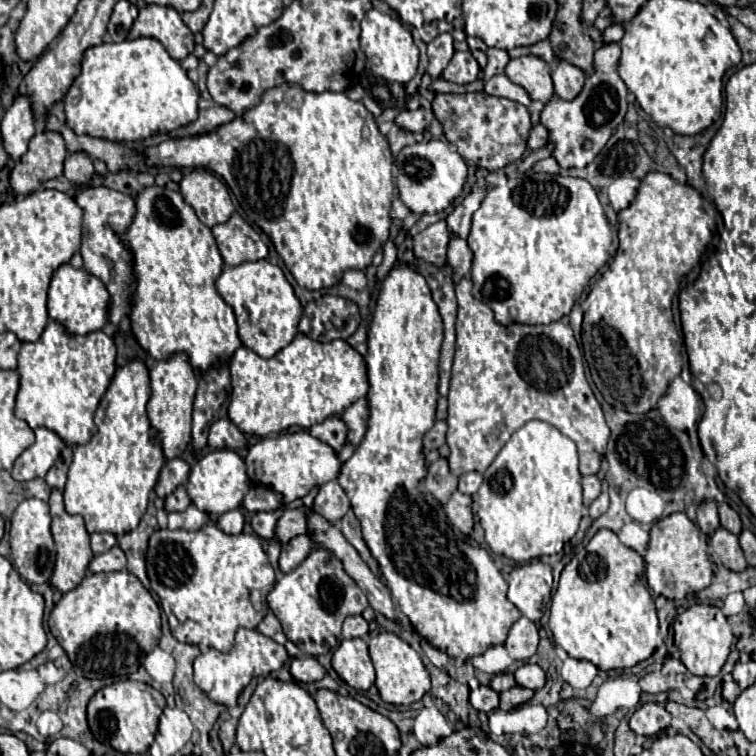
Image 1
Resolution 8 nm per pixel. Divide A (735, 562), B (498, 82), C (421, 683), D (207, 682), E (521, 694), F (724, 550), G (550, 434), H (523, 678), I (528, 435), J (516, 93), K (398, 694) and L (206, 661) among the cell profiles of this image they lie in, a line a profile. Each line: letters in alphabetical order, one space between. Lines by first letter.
A F
B J
C K
D L
E
G I
H

